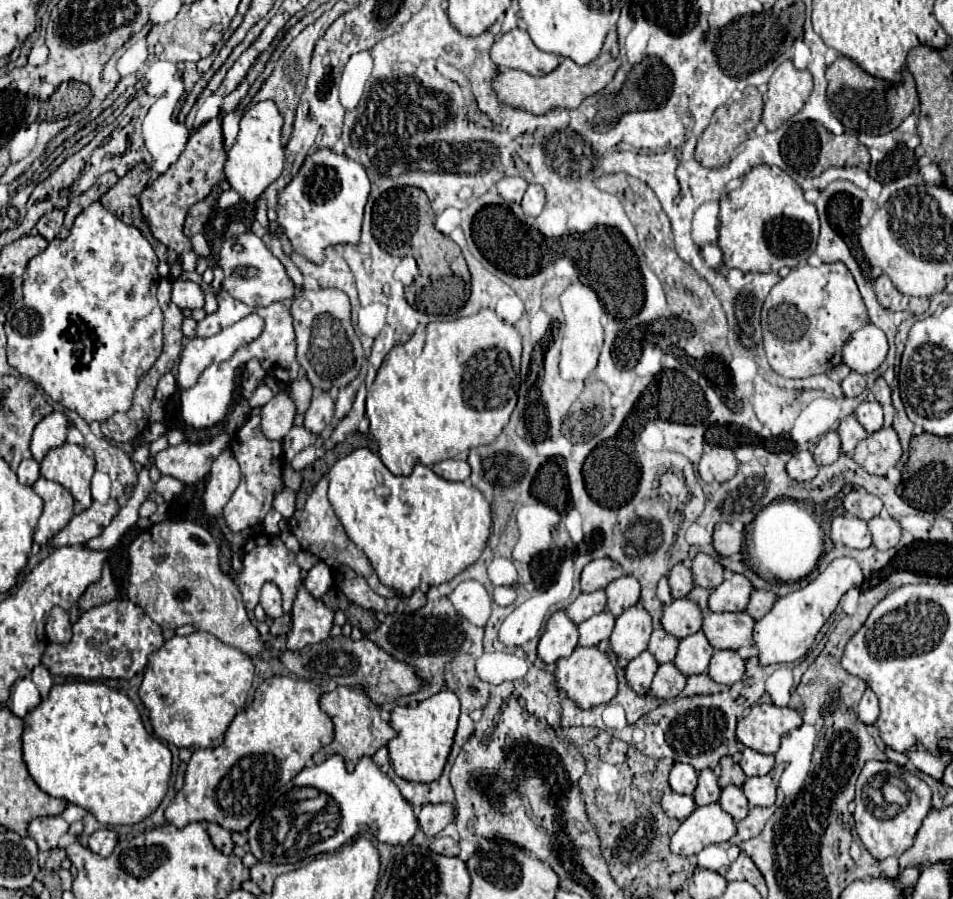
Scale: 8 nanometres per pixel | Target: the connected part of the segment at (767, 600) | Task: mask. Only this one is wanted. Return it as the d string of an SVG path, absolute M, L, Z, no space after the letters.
M754 590L746 612L754 620L760 620L760 618L764 618L764 614L768 614L768 610L772 610L772 606L774 606L776 600L778 600L778 596L772 594L772 592L768 592L768 590Z

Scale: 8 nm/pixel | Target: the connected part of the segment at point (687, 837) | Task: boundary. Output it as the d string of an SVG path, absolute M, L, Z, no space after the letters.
M720 804L696 808L672 836L672 852L680 856L698 854L702 848L718 842L728 842L736 836L736 822L728 818Z

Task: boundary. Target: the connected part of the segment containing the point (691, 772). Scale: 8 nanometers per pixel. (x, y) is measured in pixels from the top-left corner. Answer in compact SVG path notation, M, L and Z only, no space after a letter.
M674 764L670 772L670 786L678 794L694 794L698 772L688 764Z

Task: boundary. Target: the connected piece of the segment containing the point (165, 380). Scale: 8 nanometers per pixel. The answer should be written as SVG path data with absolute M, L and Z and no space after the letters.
M171 372L166 373L161 377L156 387L155 398L161 401L168 401L168 399L176 391L177 382Z

